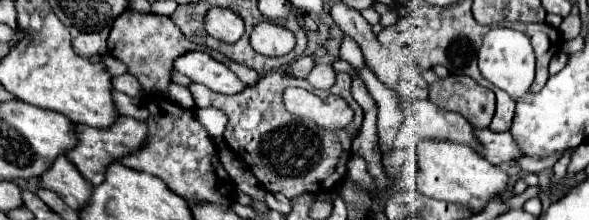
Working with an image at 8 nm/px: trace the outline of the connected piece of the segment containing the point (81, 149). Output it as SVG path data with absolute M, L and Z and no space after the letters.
M122 116L116 120L116 124L108 130L96 130L90 126L76 126L78 132L78 146L74 150L70 150L66 156L72 164L76 164L76 168L80 170L80 174L90 180L94 186L104 182L104 174L106 168L114 162L118 162L118 158L124 158L126 154L134 154L134 150L138 150L142 144L146 144L148 140L148 126L146 122L138 122L134 118Z

